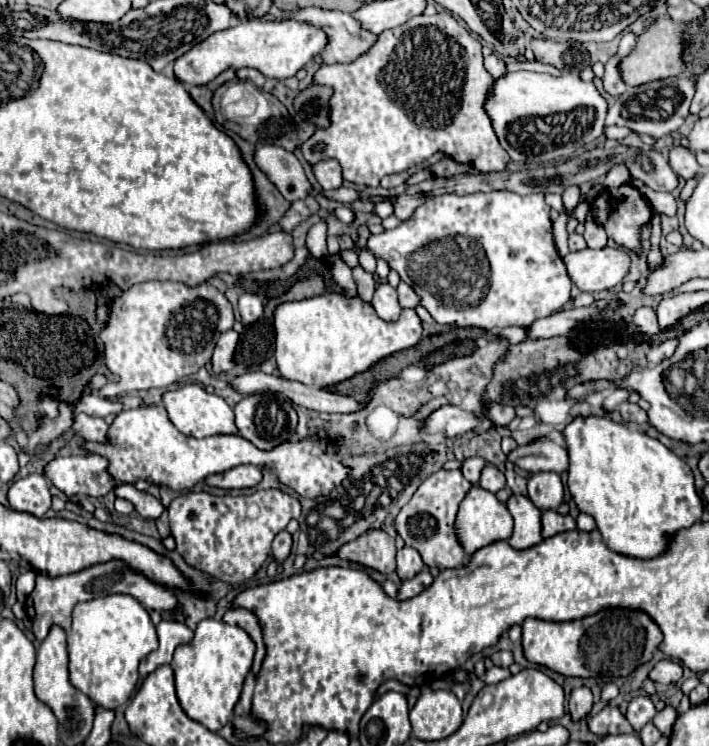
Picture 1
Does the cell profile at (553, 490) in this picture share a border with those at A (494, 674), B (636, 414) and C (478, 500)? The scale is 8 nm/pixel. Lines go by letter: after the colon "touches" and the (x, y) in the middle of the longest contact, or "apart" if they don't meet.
A: apart
B: apart
C: apart

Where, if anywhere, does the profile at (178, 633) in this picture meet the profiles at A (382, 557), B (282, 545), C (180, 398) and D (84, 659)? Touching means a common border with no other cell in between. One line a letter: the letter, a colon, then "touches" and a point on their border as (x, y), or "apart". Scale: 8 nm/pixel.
A: apart
B: apart
C: apart
D: touches (148, 653)

